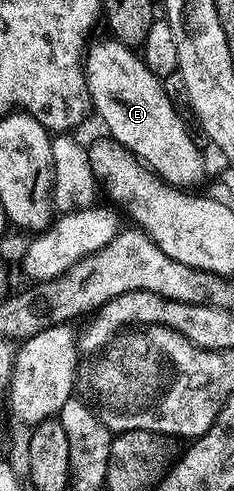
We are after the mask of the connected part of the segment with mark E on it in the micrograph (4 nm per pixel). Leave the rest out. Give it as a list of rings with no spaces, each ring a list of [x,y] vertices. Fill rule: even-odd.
[[[93,40],[84,54],[84,78],[91,108],[104,120],[107,136],[126,148],[167,185],[188,187],[204,177],[204,157],[188,134],[177,106],[168,98],[161,78],[155,77],[133,46],[118,40]]]

